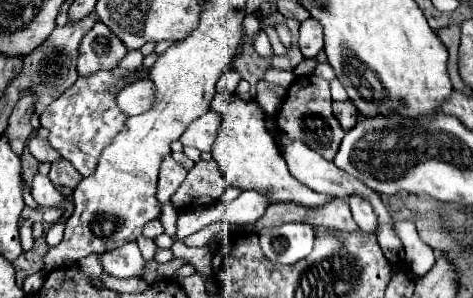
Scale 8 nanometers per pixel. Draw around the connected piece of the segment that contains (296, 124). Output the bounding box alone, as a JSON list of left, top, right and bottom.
[275,74,345,160]

